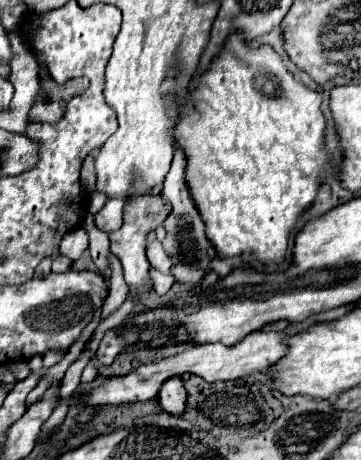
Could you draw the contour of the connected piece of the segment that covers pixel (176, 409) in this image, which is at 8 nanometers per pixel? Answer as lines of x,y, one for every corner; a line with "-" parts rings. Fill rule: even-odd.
171,377
159,391
159,405
169,415
183,415
187,403
187,393
181,383
181,377

